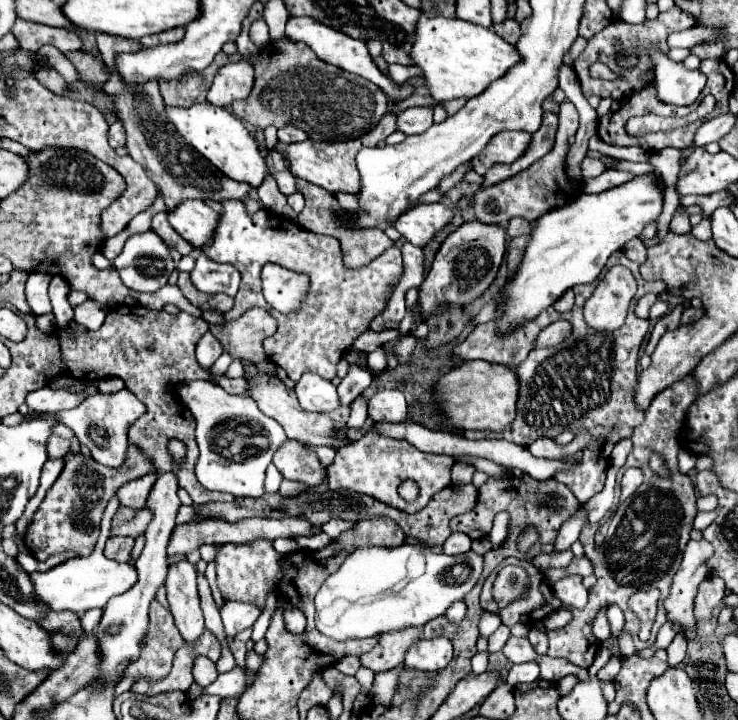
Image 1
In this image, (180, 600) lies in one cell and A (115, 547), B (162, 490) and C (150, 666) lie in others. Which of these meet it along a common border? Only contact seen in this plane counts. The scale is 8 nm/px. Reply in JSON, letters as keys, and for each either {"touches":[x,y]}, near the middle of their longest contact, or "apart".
{"A":"apart","B":{"touches":[166,575]},"C":{"touches":[176,626]}}

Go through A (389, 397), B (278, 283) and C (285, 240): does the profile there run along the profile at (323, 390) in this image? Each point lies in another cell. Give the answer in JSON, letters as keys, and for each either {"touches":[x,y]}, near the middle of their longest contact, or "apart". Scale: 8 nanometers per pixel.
{"A":"apart","B":"apart","C":{"touches":[316,373]}}

